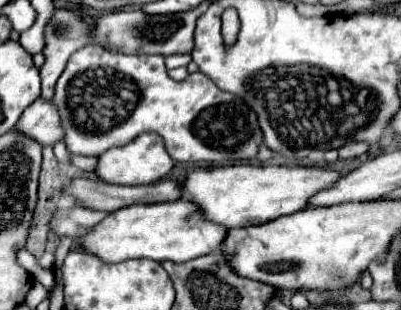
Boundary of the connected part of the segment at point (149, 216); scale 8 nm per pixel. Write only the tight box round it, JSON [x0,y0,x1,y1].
[78,199,228,263]

